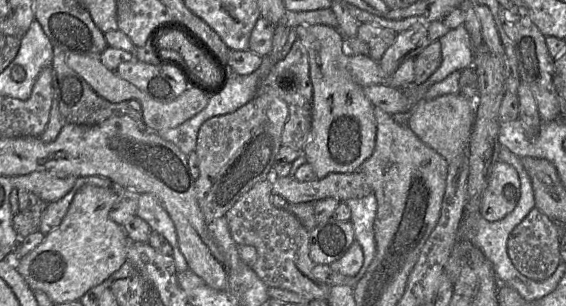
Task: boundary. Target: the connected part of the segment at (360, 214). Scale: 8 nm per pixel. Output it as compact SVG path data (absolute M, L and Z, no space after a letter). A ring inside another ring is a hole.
M374 193L357 199L346 201L351 210L350 222L354 228L355 239L363 250L363 264L354 276L359 281L371 264L375 251L374 221L377 213L377 199Z

